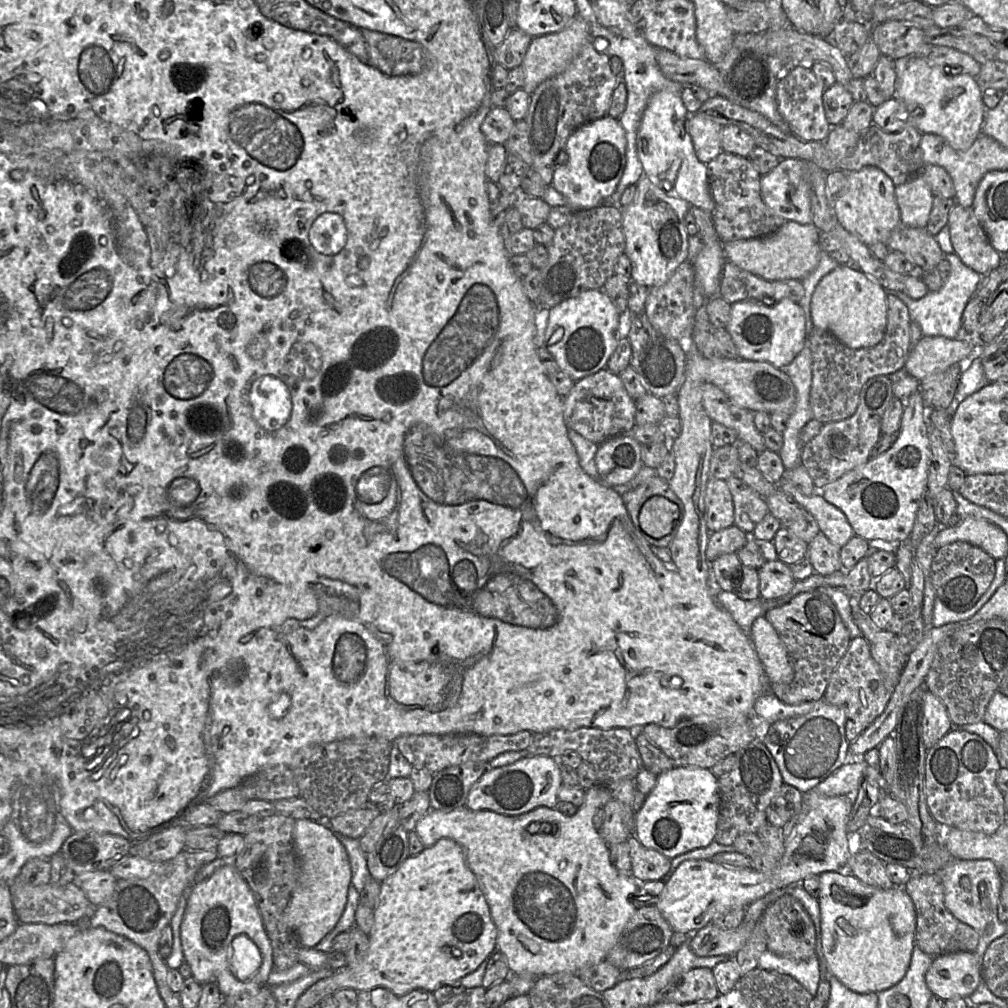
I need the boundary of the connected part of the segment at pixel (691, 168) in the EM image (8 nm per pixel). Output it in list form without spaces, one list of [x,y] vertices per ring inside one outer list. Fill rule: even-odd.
[[[665,90],[654,93],[649,99],[637,130],[638,158],[642,163],[644,174],[653,184],[663,190],[661,180],[670,182],[673,185],[672,190],[664,192],[677,196],[712,215],[714,201],[710,192],[706,164],[696,157],[691,138],[685,129],[687,117],[688,111],[681,94]]]

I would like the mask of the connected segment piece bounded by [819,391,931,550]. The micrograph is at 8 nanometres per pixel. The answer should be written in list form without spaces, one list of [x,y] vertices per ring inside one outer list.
[[[914,392],[902,403],[905,408],[893,445],[819,491],[827,502],[845,514],[855,535],[866,539],[870,550],[909,540],[921,498],[928,488],[931,451],[924,423],[925,404],[921,392]]]

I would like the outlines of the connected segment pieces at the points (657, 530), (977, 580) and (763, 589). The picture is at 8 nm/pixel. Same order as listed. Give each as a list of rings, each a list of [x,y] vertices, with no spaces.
[[[653,496],[642,505],[638,522],[648,536],[660,539],[668,535],[681,518],[678,506],[663,496]]]
[[[956,541],[937,549],[930,570],[935,596],[957,612],[973,607],[989,588],[994,576],[995,559],[980,547],[965,541]]]
[[[776,559],[758,569],[759,592],[763,600],[774,600],[787,595],[795,582],[789,565]]]

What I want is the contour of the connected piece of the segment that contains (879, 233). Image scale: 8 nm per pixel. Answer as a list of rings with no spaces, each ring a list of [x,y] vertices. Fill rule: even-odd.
[[[874,166],[845,173],[848,189],[833,203],[839,224],[866,245],[886,243],[893,229],[901,223],[895,195],[896,186],[885,172]]]

